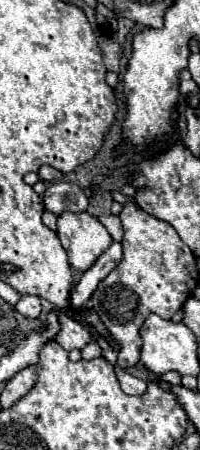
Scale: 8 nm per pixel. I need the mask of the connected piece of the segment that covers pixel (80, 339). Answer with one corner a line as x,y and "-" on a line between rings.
61,316
61,332
57,332
55,342
61,344
61,348
65,348
67,352
73,348
81,350
87,342
91,342
91,334
81,322
69,316

